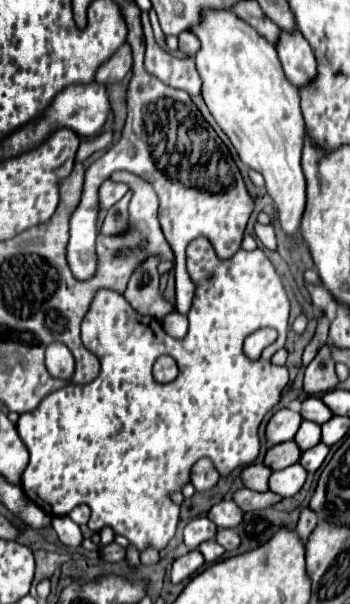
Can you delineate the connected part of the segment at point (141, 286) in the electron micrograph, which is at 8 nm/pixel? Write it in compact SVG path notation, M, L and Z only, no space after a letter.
M151 258L143 266L139 266L139 270L135 270L135 274L131 276L123 296L139 314L149 314L161 320L167 314L171 314L175 308L159 292L157 264L159 264L159 258Z

